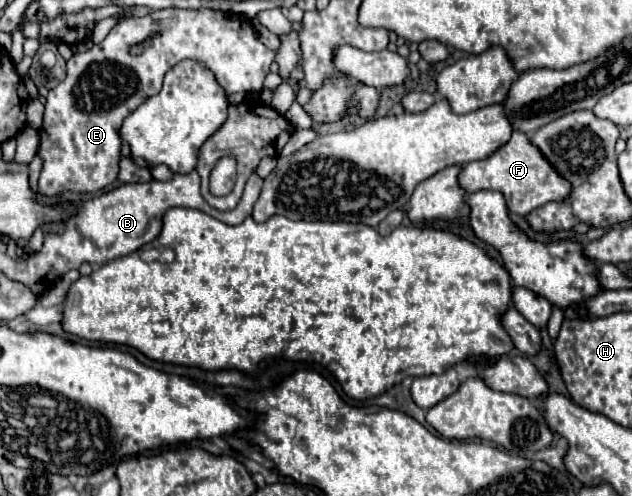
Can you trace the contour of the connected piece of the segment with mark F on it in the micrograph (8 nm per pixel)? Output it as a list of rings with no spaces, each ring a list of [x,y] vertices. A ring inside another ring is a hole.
[[[513,132],[507,146],[501,146],[491,158],[469,162],[463,166],[463,174],[459,174],[459,184],[467,192],[477,190],[499,190],[507,198],[507,206],[513,214],[529,214],[531,210],[547,204],[565,200],[573,186],[565,178],[561,178],[549,160],[541,154],[541,150],[531,142],[531,138],[523,132]]]

